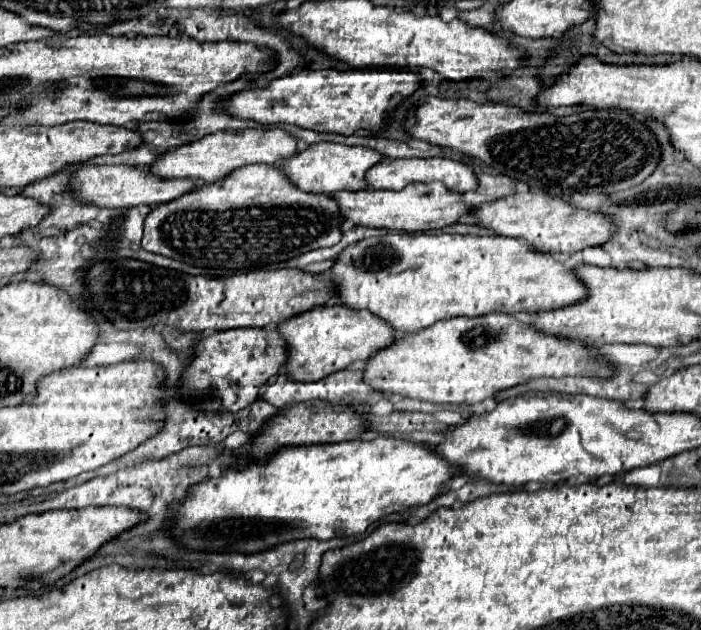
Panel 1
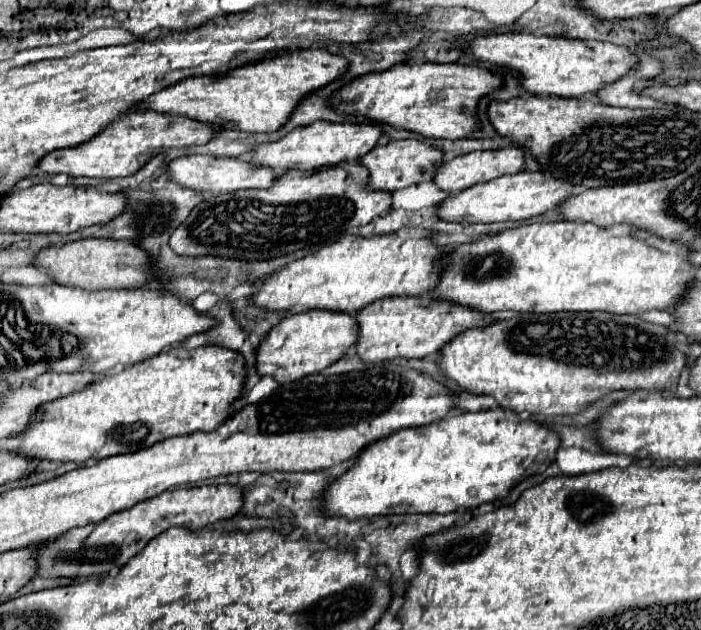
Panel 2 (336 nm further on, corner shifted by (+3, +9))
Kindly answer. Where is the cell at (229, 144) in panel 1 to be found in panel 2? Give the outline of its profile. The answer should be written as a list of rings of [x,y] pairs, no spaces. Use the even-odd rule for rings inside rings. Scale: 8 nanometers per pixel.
[[[313,122],[305,128],[295,128],[285,138],[269,144],[261,144],[251,162],[269,166],[275,170],[319,170],[325,166],[335,166],[341,162],[351,162],[363,158],[371,152],[379,140],[383,138],[383,130],[379,124],[355,124],[355,122]]]

